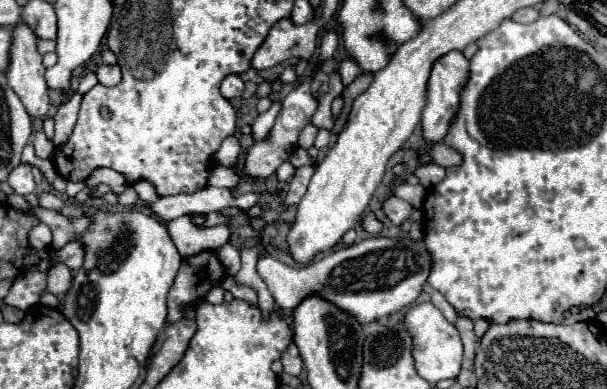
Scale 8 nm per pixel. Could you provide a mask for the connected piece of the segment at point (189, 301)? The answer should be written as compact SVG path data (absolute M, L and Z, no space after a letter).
M202 251L184 259L176 281L168 293L168 321L182 319L182 307L194 307L206 293L222 281L224 267L216 259L214 251Z

